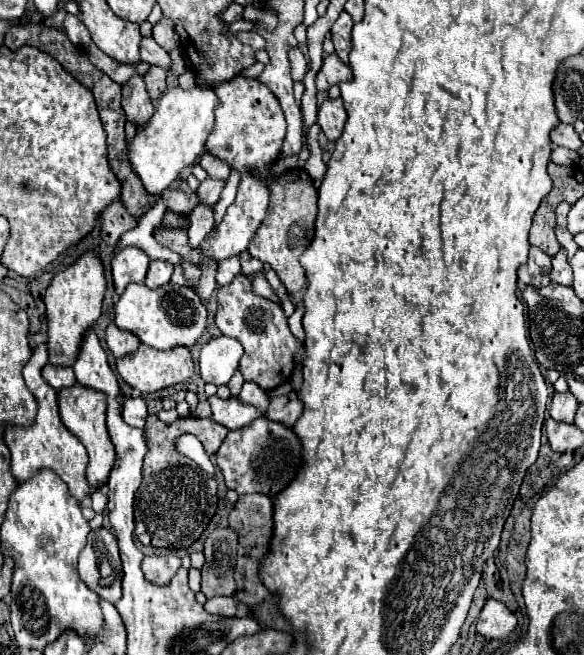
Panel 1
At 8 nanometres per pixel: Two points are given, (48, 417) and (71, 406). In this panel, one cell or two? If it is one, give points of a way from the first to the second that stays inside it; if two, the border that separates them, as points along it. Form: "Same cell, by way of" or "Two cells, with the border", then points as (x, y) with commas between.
Two cells, with the border (58, 392), (60, 419), (66, 426), (66, 429), (82, 442), (89, 459)

